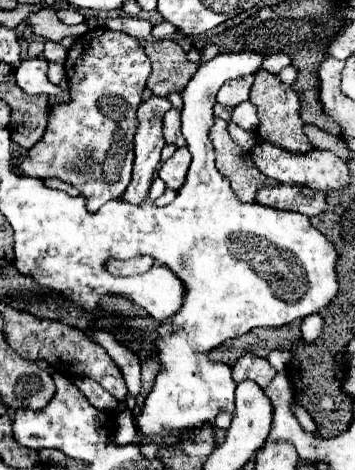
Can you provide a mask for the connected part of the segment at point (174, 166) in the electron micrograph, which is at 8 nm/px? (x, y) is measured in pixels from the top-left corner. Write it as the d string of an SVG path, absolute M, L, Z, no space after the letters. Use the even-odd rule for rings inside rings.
M178 148L174 156L166 162L162 162L158 176L166 182L168 188L178 190L184 184L184 174L188 172L188 162L190 162L190 152L188 148Z

